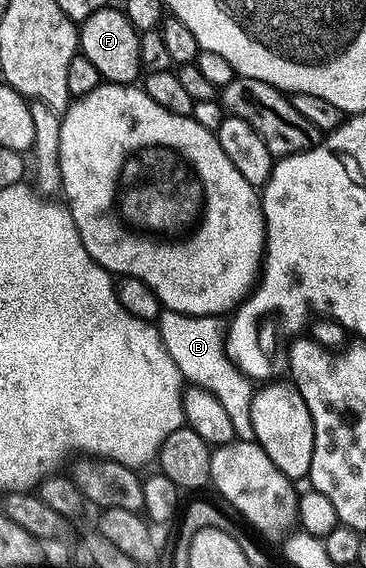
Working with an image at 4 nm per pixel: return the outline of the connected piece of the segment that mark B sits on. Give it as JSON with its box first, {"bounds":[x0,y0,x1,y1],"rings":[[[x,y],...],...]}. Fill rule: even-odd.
{"bounds":[158,310,255,440],"rings":[[[164,310],[158,317],[158,327],[166,354],[174,358],[174,366],[178,366],[181,377],[189,385],[210,390],[218,398],[218,402],[222,402],[226,409],[226,418],[230,418],[230,423],[234,426],[237,440],[255,440],[254,422],[250,418],[254,384],[236,369],[224,350],[226,328],[221,317],[195,316]]]}

